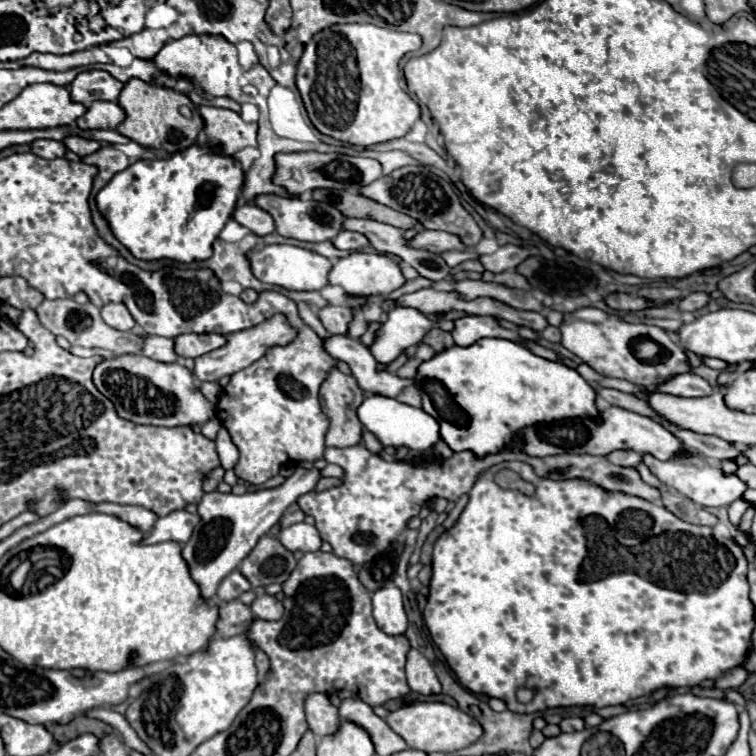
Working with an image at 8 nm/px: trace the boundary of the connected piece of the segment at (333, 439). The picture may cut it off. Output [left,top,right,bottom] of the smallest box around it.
[321,368,363,448]

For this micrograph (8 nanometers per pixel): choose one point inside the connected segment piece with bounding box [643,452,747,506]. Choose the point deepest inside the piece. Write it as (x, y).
(689, 473)

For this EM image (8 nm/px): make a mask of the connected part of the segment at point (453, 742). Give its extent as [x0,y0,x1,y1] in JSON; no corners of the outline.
[385,702,483,754]

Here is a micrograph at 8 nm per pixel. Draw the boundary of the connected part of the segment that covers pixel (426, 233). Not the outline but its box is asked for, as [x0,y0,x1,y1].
[409,230,463,254]

